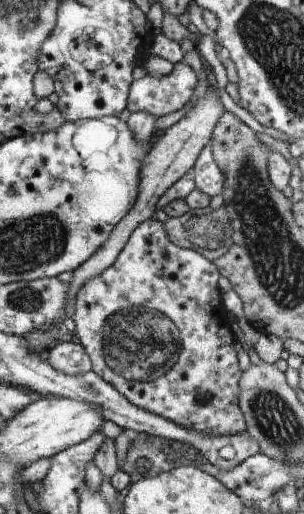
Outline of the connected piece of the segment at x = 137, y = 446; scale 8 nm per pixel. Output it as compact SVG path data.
M143 432L131 434L130 449L122 463L121 471L130 476L130 483L137 483L144 474L137 472L136 463L146 459L151 466L148 475L157 477L181 466L198 466L205 458L192 445L166 440Z

